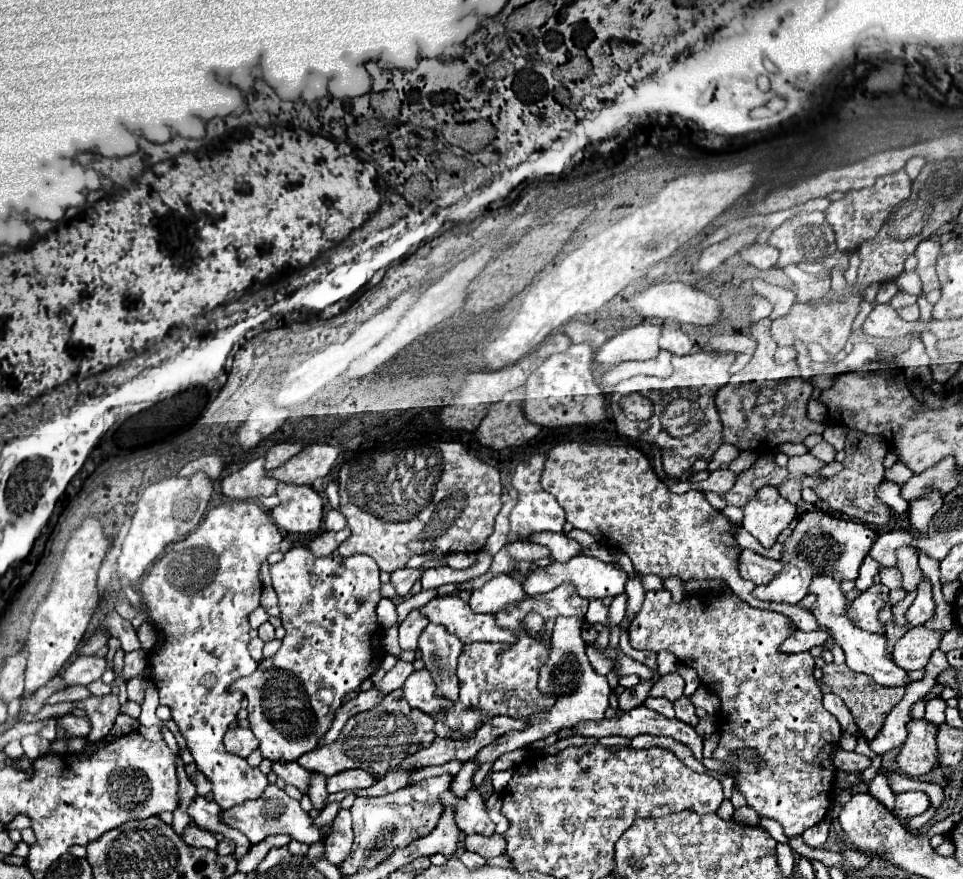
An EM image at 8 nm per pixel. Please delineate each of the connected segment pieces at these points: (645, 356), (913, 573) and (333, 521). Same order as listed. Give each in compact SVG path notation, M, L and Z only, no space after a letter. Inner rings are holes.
M642 322L632 326L614 338L610 338L604 346L596 352L596 362L602 366L618 364L624 360L652 360L658 354L658 338L662 326Z
M904 546L904 548L898 548L896 550L896 568L902 572L902 586L906 592L912 592L916 590L916 584L920 582L920 576L922 570L918 566L918 556L916 556L916 550L914 546Z
M330 510L324 520L324 526L326 526L326 530L342 530L342 528L346 528L346 518L340 510Z

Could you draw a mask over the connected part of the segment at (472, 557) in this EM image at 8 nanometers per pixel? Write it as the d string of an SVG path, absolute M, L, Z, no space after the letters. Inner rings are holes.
M452 553L447 555L447 565L457 570L469 568L476 561L476 555L472 553Z

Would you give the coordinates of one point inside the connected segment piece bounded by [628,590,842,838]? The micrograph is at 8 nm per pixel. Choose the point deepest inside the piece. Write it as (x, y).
(770, 701)

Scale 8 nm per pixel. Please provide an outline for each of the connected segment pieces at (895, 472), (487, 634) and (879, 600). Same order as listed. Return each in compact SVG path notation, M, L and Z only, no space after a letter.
M898 461L885 470L885 479L895 482L899 486L905 484L913 475L913 472L907 466Z
M458 596L432 598L420 608L430 622L442 624L448 632L456 634L464 644L470 642L502 642L512 644L518 640L516 632L510 628L500 628L494 616L476 614Z
M882 583L872 584L866 592L846 604L846 612L858 628L870 632L882 632L882 624L878 620L878 613L888 598L889 589Z

